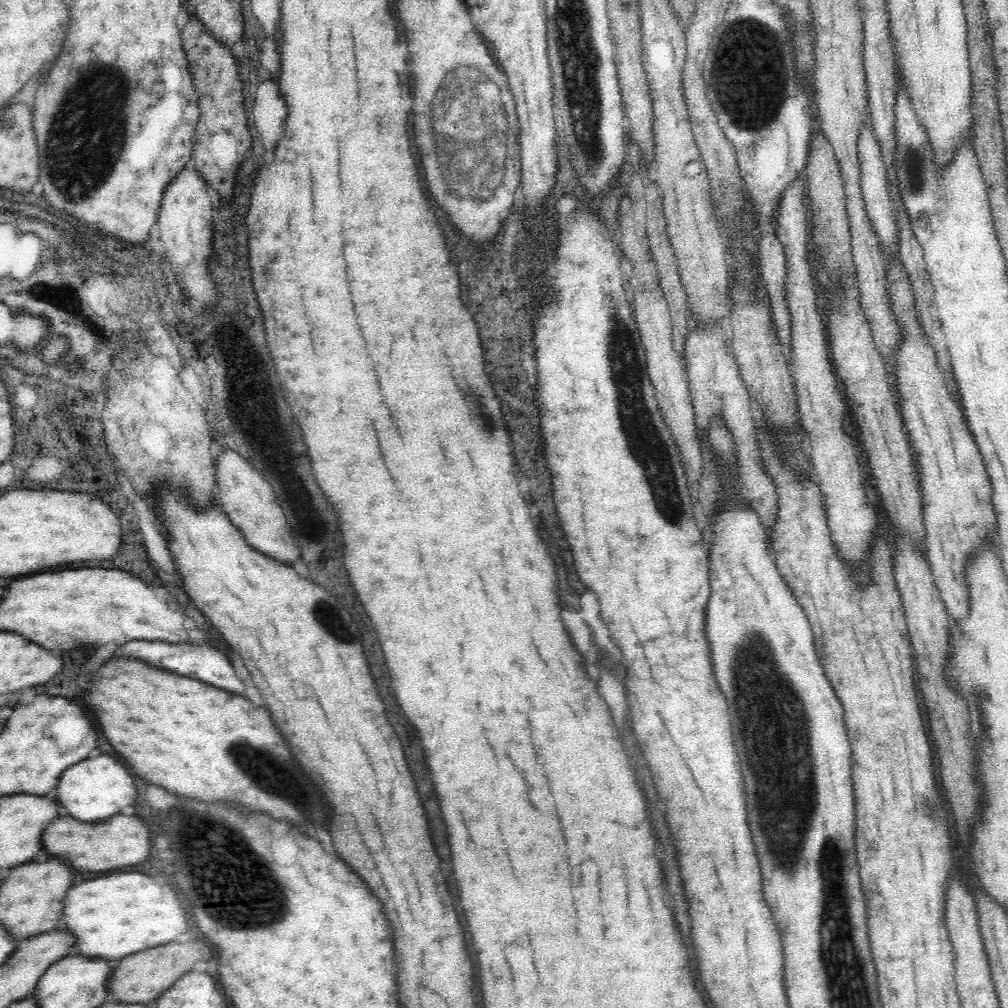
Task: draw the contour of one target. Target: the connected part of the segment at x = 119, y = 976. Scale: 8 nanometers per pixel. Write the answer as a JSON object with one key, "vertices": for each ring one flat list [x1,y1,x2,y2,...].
{"vertices":[[169,942,142,952,128,955,116,962,116,968,107,981,107,994,120,1002,152,1004,164,992,176,984,178,978,192,972,198,962,210,962,214,958,214,950,204,942]]}

